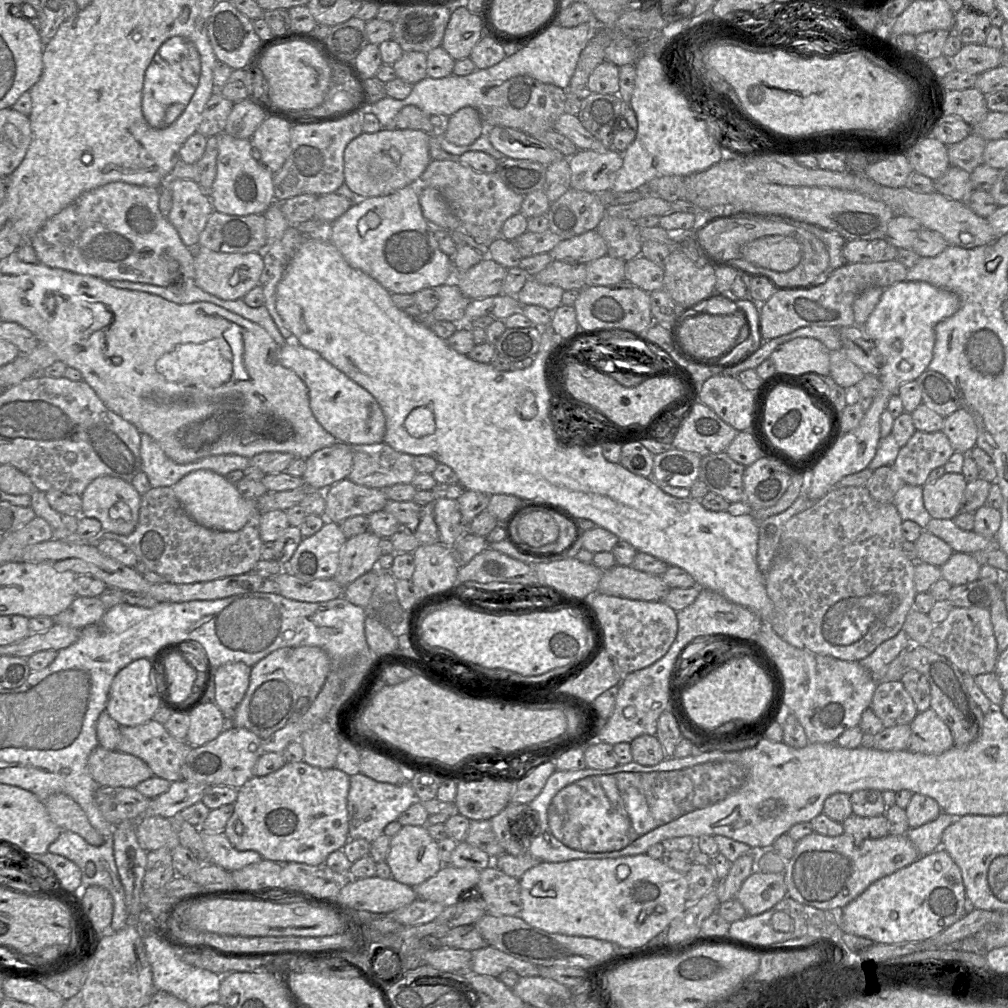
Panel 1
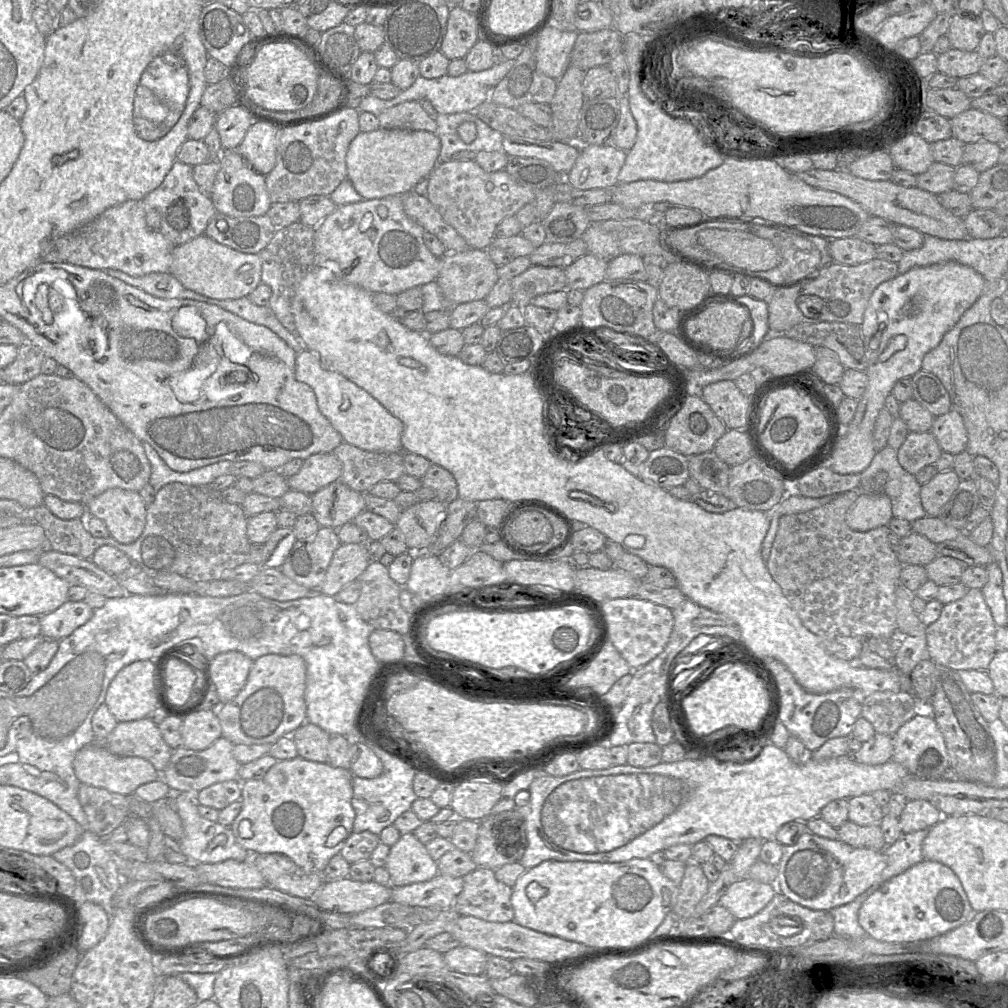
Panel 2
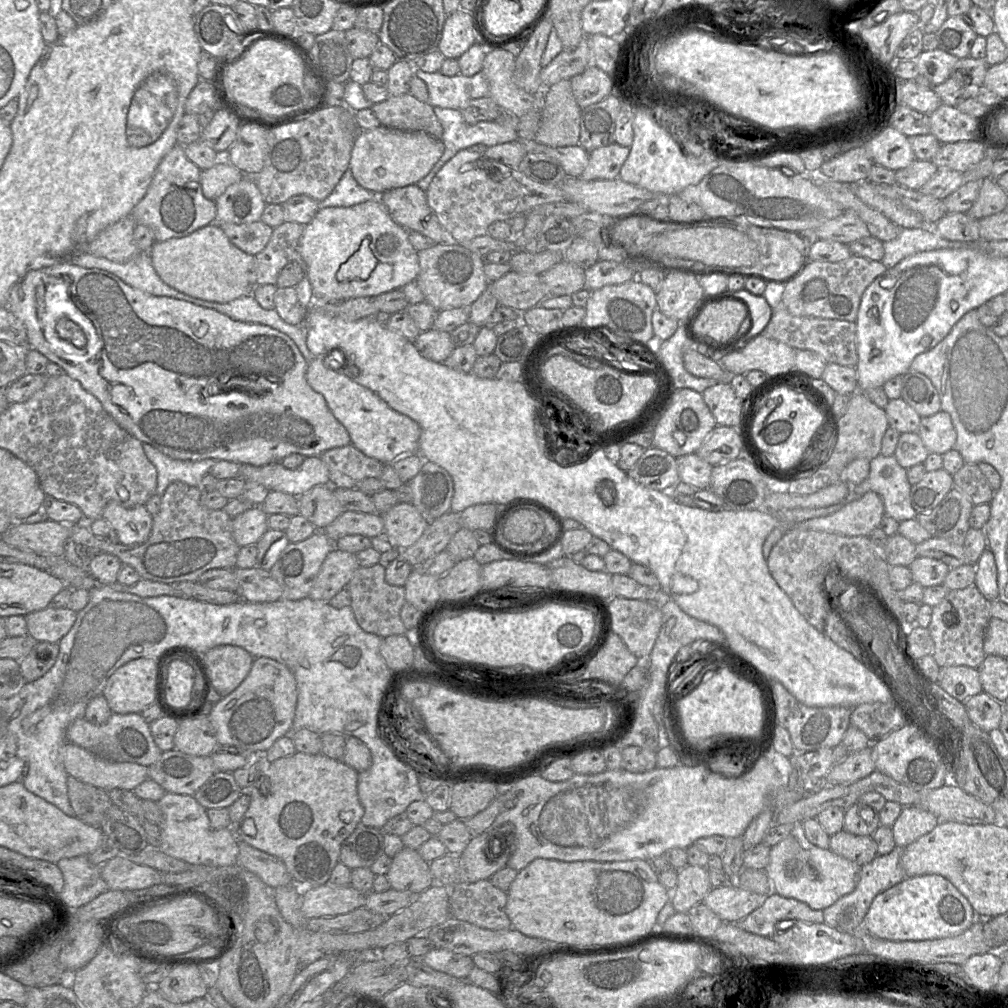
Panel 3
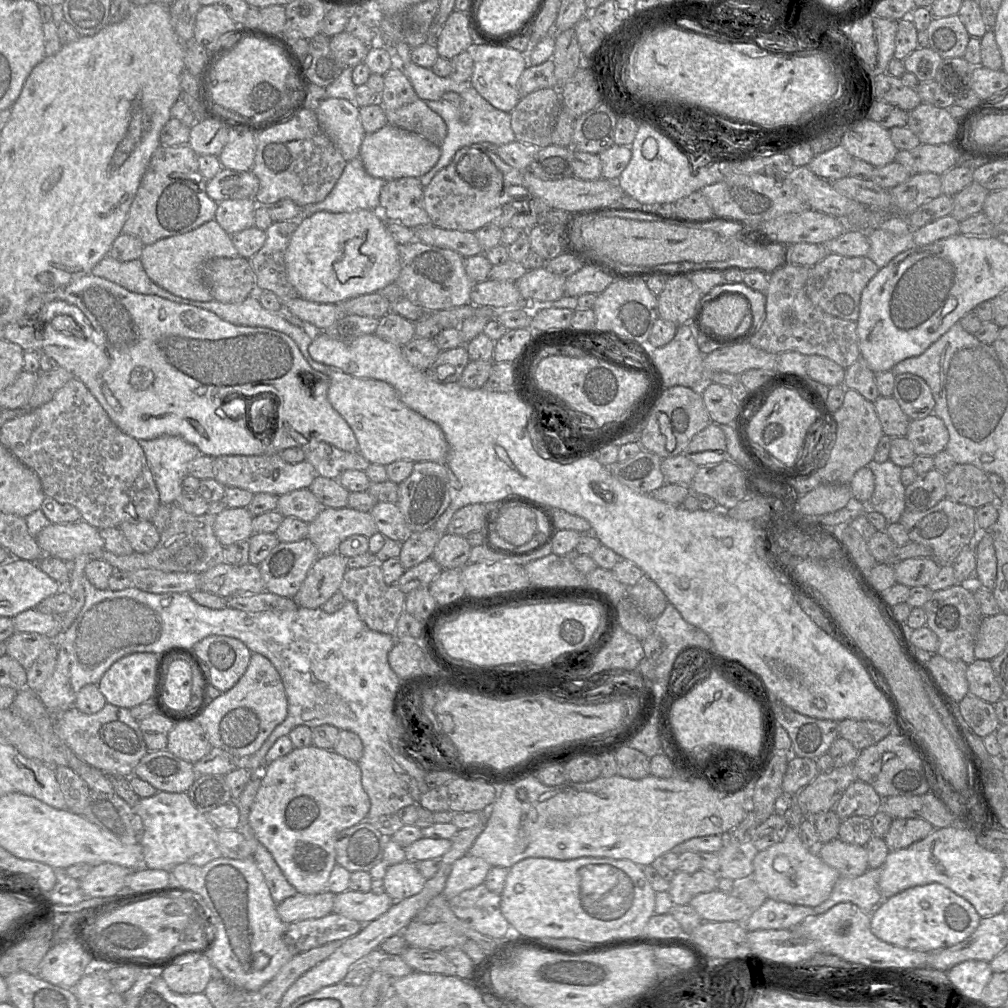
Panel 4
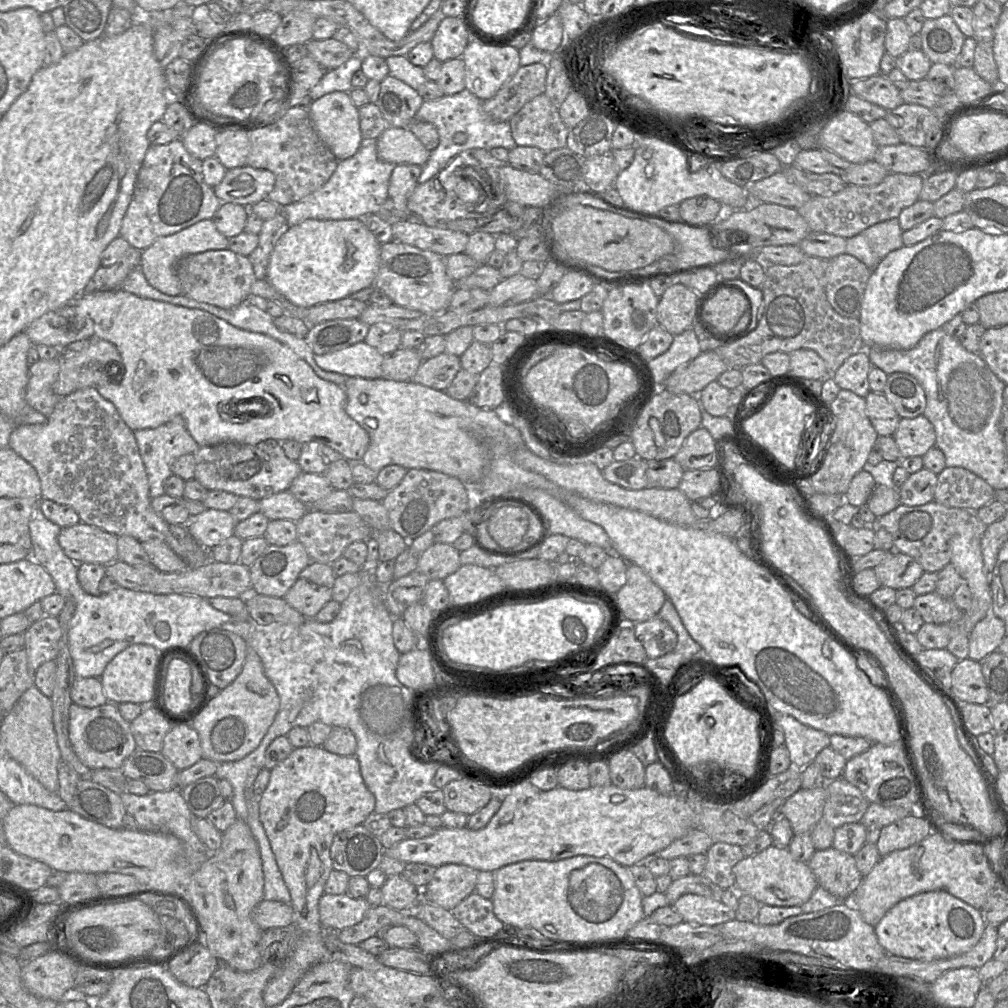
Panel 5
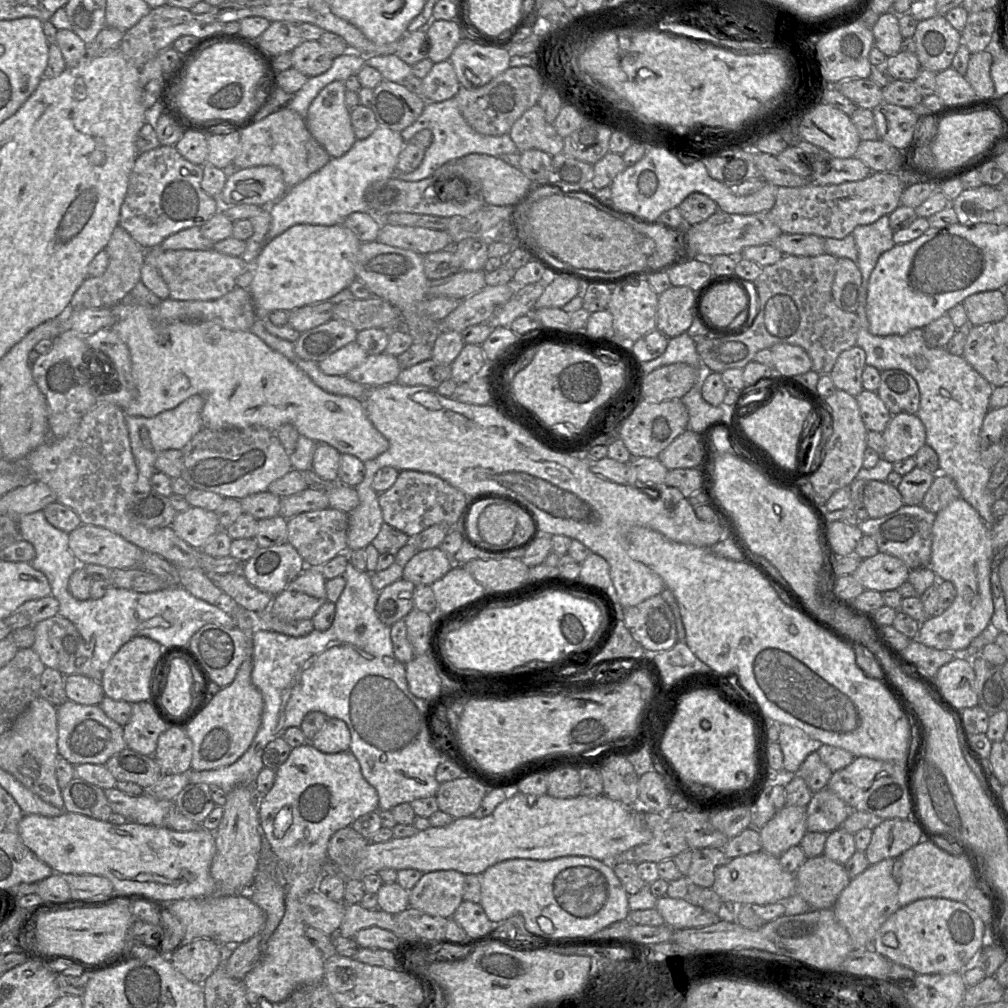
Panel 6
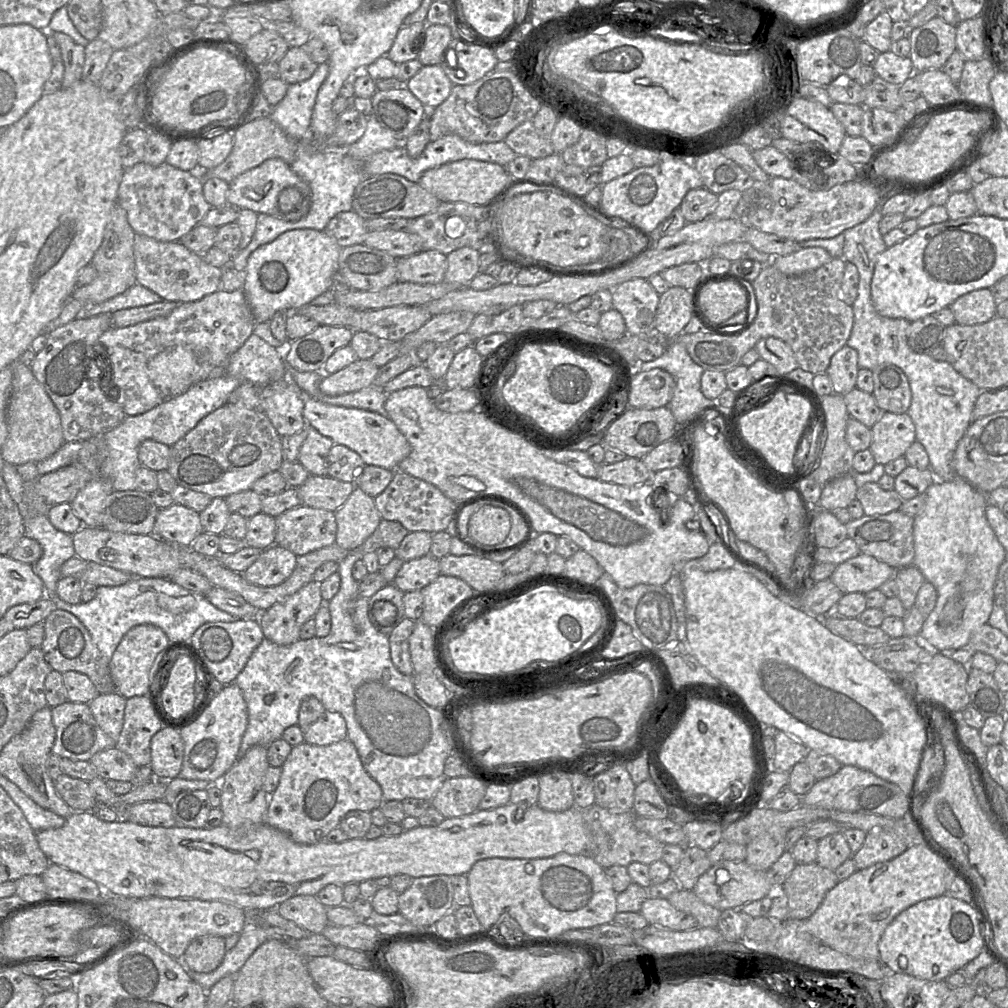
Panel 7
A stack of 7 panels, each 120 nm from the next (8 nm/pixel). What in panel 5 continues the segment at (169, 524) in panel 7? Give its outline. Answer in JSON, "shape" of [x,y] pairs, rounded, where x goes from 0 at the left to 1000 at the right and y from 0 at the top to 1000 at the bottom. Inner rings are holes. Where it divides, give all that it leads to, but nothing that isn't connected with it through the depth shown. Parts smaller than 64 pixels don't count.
{"shape":[[[204,504],[200,509],[188,512],[185,523],[196,540],[209,545],[232,531],[234,520],[227,507]]]}

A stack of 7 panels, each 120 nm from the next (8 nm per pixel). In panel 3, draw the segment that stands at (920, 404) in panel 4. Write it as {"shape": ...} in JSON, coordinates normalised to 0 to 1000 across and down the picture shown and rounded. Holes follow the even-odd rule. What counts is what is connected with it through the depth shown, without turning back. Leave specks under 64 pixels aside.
{"shape":[[[912,369],[896,372],[894,395],[914,414],[922,414],[934,408],[934,397],[928,383]]]}

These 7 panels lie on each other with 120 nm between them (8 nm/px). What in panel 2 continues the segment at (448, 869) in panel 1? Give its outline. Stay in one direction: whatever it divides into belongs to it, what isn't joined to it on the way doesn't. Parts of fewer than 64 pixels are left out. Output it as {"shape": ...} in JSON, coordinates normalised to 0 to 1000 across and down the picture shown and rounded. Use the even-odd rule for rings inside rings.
{"shape":[[[434,867],[427,873],[401,879],[389,879],[388,894],[423,901],[449,901],[452,890],[459,882],[459,871]]]}

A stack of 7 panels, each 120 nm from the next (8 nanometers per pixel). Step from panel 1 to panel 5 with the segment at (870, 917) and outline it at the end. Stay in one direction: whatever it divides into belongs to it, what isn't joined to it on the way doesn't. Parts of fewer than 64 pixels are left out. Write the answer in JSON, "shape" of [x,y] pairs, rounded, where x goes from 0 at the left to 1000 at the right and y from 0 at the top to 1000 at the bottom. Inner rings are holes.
{"shape":[[[929,883],[892,894],[867,919],[867,925],[880,946],[925,953],[964,941],[974,930],[978,917],[972,903],[938,884]]]}

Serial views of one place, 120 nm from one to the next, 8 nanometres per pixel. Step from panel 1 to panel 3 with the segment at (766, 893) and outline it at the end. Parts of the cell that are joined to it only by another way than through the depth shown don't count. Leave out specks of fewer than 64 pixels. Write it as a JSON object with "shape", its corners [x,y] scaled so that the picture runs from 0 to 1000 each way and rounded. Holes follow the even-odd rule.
{"shape":[[[731,878],[705,881],[696,896],[717,915],[733,915],[757,898],[761,888],[738,883]]]}

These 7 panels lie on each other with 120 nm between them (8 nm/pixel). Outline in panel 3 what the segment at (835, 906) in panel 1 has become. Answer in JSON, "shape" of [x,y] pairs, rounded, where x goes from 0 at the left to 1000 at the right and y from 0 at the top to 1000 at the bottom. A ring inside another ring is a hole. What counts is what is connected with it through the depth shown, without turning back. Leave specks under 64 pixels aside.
{"shape":[[[788,815],[785,826],[765,840],[759,863],[767,885],[800,896],[806,902],[817,903],[848,882],[853,860],[823,842],[815,842],[804,836],[798,827],[796,815]]]}

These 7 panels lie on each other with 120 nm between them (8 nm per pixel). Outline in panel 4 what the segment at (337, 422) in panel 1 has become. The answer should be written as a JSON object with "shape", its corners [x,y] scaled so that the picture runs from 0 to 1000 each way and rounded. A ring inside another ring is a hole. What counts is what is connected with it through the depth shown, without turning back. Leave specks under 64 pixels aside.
{"shape":[[[328,366],[325,375],[324,395],[350,427],[355,448],[368,460],[383,463],[395,456],[441,459],[445,441],[438,426],[403,403],[387,381],[373,376],[354,375],[337,366]]]}

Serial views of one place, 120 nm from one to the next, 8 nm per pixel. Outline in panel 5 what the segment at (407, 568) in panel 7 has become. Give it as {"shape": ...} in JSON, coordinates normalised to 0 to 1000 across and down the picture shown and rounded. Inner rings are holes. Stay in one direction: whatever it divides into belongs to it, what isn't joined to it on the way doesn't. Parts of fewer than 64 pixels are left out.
{"shape":[[[432,538],[416,552],[414,566],[427,575],[440,575],[456,562],[456,547],[448,540]]]}

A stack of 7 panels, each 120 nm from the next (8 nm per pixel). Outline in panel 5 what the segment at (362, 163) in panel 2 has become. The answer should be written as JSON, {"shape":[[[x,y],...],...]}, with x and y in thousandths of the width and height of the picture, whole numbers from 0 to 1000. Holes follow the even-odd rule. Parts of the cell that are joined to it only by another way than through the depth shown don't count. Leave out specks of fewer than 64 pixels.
{"shape":[[[384,125],[372,141],[375,157],[390,163],[420,165],[427,154],[405,126]]]}

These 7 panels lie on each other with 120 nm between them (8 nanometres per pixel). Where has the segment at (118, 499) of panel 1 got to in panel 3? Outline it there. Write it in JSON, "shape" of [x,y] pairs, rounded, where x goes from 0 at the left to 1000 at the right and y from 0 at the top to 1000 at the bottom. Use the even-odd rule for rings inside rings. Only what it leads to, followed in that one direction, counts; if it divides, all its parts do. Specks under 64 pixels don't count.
{"shape":[[[114,496],[108,497],[101,514],[114,525],[117,536],[123,541],[139,541],[146,537],[152,522],[152,512],[144,501],[123,503]]]}

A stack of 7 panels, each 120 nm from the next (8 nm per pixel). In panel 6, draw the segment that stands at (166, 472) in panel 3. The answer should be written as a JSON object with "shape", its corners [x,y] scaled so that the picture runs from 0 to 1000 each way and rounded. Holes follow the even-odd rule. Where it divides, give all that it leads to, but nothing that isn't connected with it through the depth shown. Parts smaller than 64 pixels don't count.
{"shape":[[[191,392],[174,405],[151,415],[124,412],[130,446],[137,466],[134,489],[150,488],[150,473],[155,467],[153,460],[159,448],[167,445],[180,446],[198,428],[201,403],[201,394]]]}

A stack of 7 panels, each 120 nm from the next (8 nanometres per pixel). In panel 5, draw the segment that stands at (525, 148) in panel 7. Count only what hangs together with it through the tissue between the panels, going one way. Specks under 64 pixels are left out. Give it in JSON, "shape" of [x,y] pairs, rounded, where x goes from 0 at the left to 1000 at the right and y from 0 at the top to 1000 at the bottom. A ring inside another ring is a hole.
{"shape":[[[541,92],[521,102],[505,121],[515,145],[533,146],[540,151],[562,145],[564,127],[558,120],[555,107]]]}

